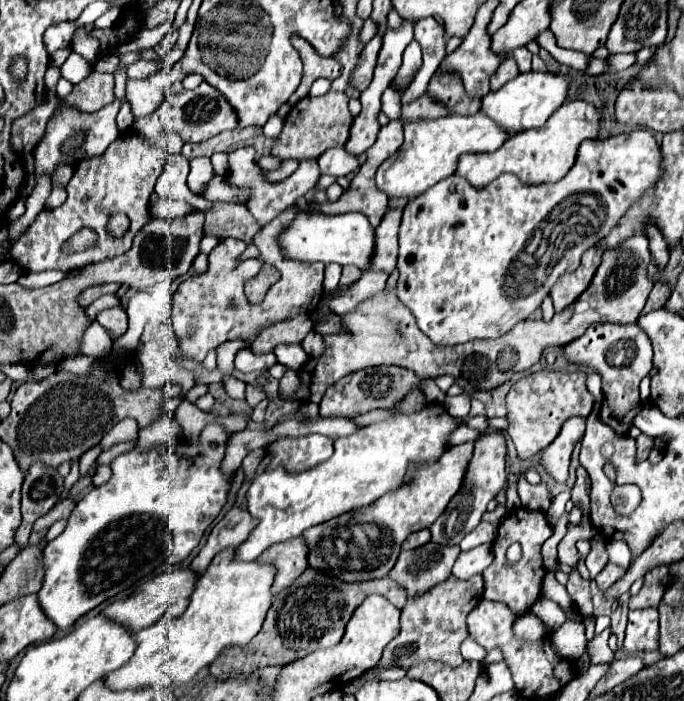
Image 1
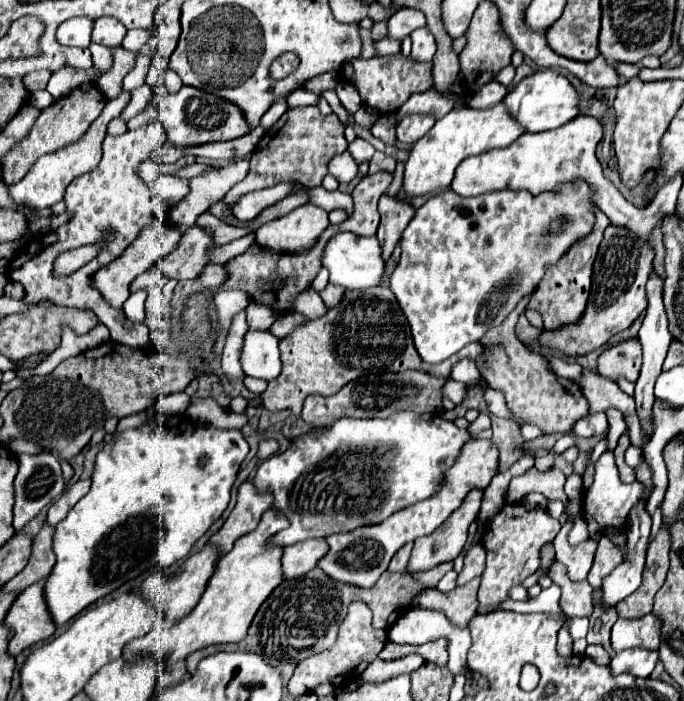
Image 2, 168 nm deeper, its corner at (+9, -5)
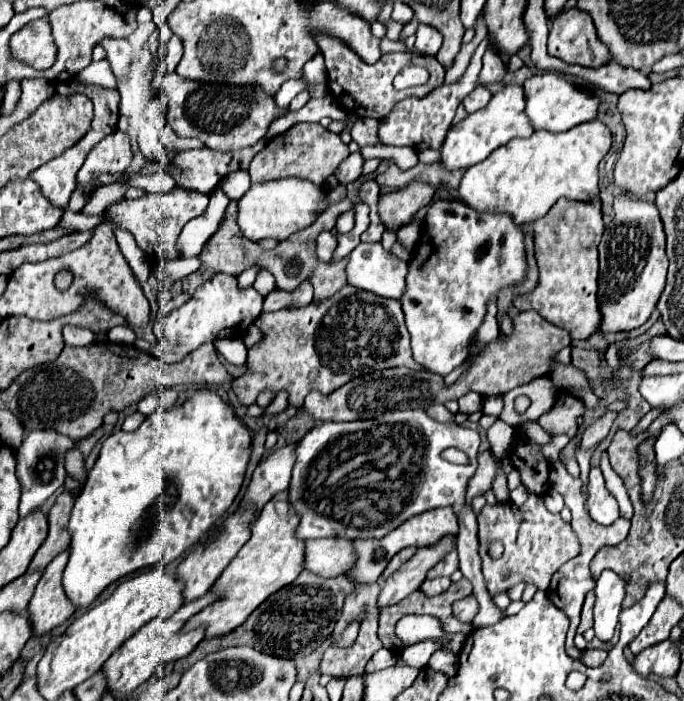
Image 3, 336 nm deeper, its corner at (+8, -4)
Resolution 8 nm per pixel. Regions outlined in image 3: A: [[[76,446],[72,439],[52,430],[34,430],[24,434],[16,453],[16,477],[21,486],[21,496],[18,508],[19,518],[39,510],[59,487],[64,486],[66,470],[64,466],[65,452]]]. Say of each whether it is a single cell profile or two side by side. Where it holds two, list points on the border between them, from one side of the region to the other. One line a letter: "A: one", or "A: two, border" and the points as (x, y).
A: one

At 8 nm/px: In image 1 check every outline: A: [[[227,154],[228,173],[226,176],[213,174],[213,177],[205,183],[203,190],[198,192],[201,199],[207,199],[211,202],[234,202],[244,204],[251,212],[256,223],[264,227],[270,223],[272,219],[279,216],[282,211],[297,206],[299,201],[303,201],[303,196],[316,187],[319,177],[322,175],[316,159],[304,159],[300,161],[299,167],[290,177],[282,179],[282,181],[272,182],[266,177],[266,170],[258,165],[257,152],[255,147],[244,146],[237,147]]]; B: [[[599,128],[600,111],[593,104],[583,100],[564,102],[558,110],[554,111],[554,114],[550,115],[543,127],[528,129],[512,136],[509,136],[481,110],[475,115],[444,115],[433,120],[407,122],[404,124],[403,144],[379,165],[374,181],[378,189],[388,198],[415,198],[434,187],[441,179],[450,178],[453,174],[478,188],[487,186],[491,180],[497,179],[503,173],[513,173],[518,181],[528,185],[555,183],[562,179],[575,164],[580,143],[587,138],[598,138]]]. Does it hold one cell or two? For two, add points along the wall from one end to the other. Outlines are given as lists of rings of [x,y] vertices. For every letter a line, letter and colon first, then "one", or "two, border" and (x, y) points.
A: two, border (226, 176), (225, 179), (232, 186), (243, 187), (249, 193), (245, 203)
B: two, border (509, 138), (491, 151), (462, 153), (457, 158), (454, 174)

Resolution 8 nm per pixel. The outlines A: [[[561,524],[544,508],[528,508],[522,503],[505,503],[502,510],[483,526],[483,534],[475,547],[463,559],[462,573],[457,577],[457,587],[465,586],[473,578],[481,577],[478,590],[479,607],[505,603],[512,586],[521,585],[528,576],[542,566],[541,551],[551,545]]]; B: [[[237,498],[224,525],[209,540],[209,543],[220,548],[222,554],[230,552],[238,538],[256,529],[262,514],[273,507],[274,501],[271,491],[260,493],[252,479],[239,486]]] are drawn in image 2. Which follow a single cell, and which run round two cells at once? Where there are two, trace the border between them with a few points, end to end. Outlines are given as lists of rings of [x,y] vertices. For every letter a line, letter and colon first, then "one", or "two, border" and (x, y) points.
A: two, border (479, 540), (486, 554), (481, 576)
B: one

